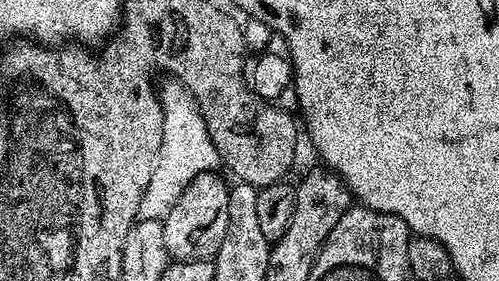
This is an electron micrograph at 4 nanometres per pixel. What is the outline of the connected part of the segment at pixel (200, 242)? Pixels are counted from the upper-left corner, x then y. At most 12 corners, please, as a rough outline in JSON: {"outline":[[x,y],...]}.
{"outline":[[195,176],[164,217],[172,260],[212,260],[229,185]]}

